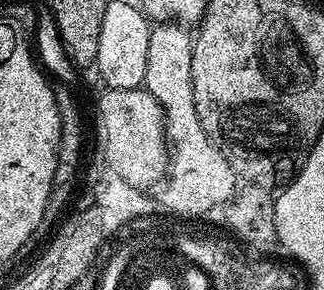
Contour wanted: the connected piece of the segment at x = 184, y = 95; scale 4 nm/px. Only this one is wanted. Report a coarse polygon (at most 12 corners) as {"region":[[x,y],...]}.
{"region":[[152,28],[143,87],[174,149],[160,200],[200,216],[236,195],[238,177],[194,110],[194,36]]}

